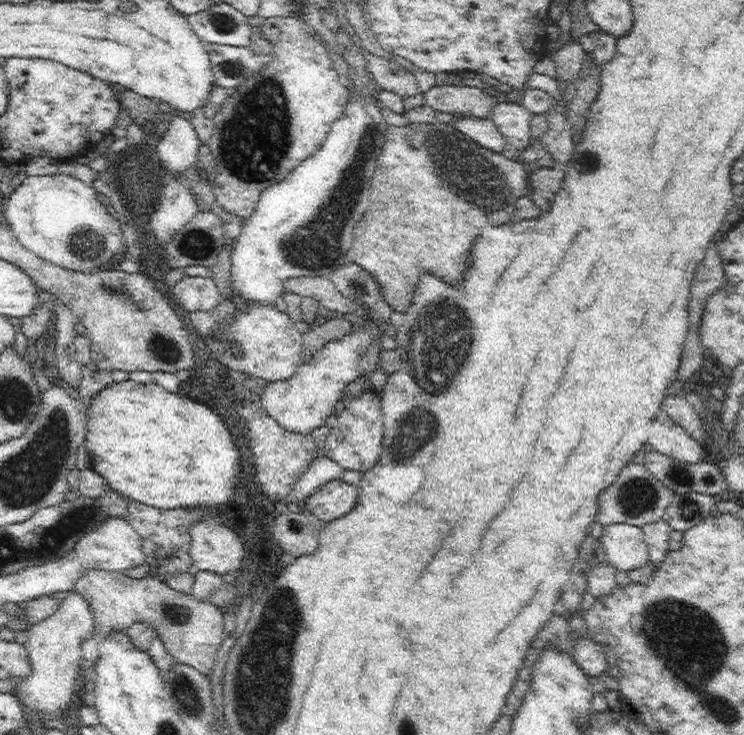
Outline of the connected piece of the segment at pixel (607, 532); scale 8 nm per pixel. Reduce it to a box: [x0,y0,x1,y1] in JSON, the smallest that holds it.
[601,525,651,573]

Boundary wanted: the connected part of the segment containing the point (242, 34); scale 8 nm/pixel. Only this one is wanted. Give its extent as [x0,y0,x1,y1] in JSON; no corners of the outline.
[187,3,253,47]

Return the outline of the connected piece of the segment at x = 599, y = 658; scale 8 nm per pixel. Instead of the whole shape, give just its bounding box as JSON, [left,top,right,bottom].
[573,637,609,678]

